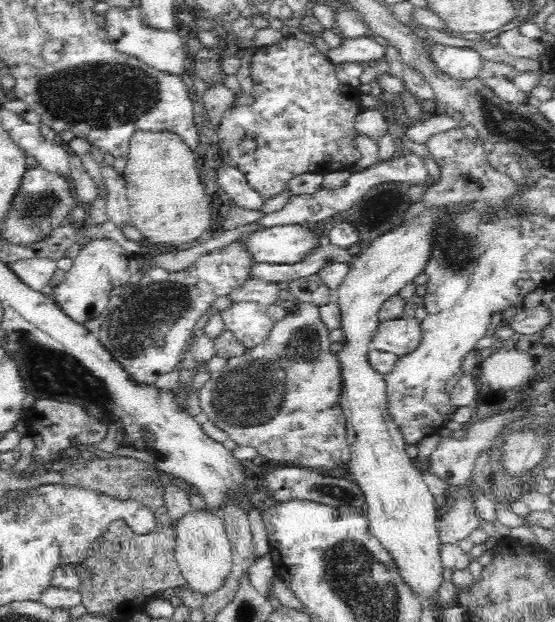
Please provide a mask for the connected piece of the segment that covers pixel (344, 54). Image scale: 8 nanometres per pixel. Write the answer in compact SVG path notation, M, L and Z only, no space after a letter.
M369 35L355 40L342 38L341 48L331 48L327 55L335 65L345 62L366 65L381 62L385 58L385 50L372 35Z

